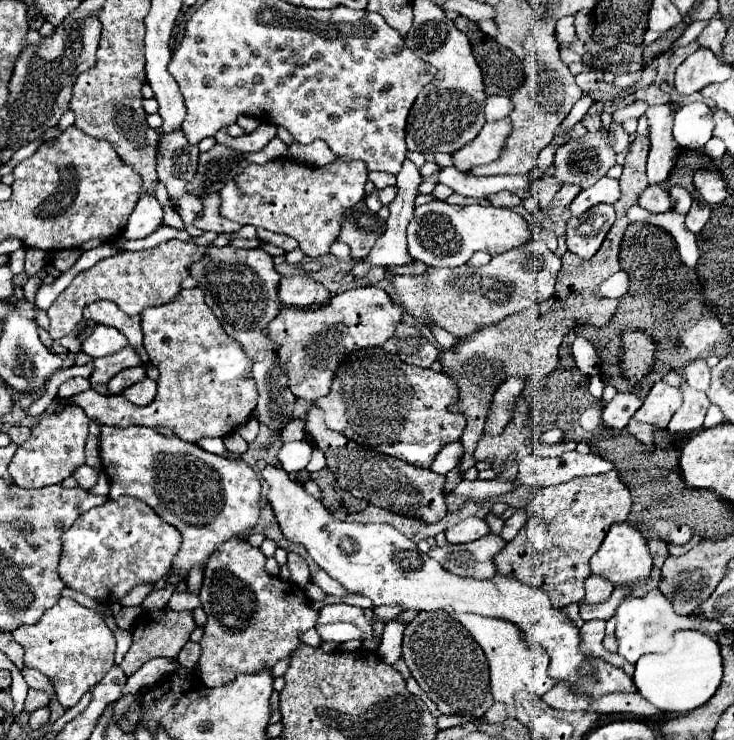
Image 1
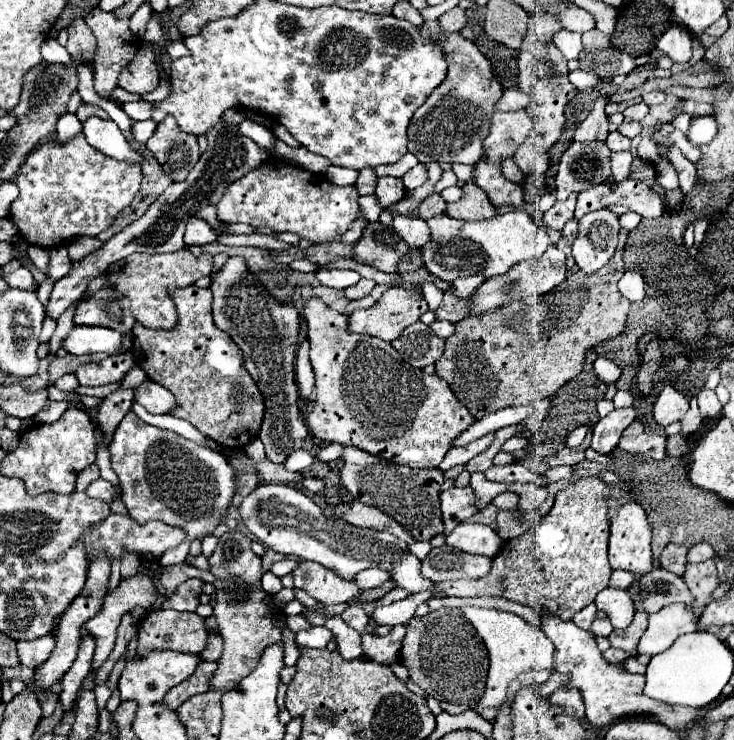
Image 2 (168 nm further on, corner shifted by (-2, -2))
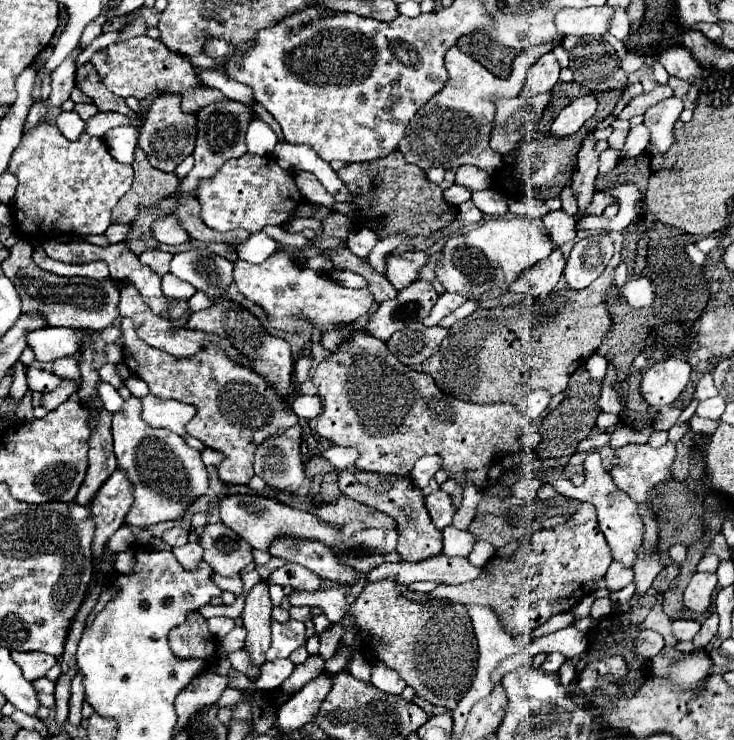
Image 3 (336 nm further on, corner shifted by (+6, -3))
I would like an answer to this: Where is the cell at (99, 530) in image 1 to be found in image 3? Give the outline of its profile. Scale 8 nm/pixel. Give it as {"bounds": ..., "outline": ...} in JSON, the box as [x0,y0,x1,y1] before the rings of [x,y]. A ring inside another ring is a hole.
{"bounds":[163,528,189,546],"outline":[[[171,528],[163,534],[163,540],[169,544],[169,546],[183,546],[187,544],[187,536],[189,536],[189,530],[185,528]]]}

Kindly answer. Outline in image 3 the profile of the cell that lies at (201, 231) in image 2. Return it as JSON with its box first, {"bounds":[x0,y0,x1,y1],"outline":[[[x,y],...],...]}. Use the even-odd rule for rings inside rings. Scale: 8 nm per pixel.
{"bounds":[151,216,189,244],"outline":[[[165,216],[165,220],[155,220],[155,228],[151,228],[151,234],[161,244],[183,244],[189,242],[187,232],[171,220],[171,216]]]}

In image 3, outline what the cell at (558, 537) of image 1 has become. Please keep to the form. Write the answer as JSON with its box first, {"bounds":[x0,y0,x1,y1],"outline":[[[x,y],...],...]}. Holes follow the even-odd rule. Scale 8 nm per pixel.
{"bounds":[431,504,611,636],"outline":[[[583,504],[565,524],[525,538],[515,554],[507,558],[493,556],[477,580],[459,586],[441,584],[431,596],[447,598],[457,604],[489,606],[499,616],[505,632],[519,636],[533,632],[551,616],[571,610],[581,598],[589,596],[593,584],[605,576],[611,562],[611,548],[599,530],[595,508]]]}

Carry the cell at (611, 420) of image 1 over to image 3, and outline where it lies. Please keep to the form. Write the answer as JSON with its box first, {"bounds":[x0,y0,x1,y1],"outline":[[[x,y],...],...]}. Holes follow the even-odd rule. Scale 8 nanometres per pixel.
{"bounds":[551,452,643,566],"outline":[[[593,452],[587,456],[587,460],[585,460],[585,484],[583,486],[573,486],[567,478],[559,478],[551,484],[559,494],[563,494],[567,498],[577,498],[581,502],[593,504],[597,508],[601,532],[605,534],[605,538],[611,546],[613,560],[623,562],[625,566],[633,566],[633,562],[637,558],[637,548],[639,548],[641,538],[643,538],[643,522],[637,516],[637,504],[631,498],[627,498],[623,492],[619,492],[619,488],[615,488],[615,482],[611,480],[611,474],[603,468],[599,454]]]}

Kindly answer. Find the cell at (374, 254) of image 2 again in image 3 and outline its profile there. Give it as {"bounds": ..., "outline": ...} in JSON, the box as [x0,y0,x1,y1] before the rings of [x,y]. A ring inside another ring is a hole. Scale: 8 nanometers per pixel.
{"bounds":[387,252,427,290],"outline":[[[407,252],[403,256],[387,256],[387,278],[393,288],[403,290],[407,284],[419,280],[419,270],[427,264],[427,252]]]}

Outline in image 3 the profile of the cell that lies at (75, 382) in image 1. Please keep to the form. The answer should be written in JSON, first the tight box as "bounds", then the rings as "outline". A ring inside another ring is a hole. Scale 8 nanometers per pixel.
{"bounds":[27,368,61,392],"outline":[[[27,368],[27,386],[33,392],[35,390],[37,392],[51,392],[59,382],[61,382],[61,378],[55,376],[53,372],[39,370],[39,368]]]}

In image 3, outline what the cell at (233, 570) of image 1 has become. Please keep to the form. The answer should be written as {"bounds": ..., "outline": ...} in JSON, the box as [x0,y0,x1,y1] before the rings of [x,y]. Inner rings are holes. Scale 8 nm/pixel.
{"bounds":[201,524,253,576],"outline":[[[207,524],[201,532],[201,546],[205,548],[203,560],[209,562],[211,568],[221,576],[231,576],[233,570],[243,570],[253,562],[253,548],[225,524]]]}

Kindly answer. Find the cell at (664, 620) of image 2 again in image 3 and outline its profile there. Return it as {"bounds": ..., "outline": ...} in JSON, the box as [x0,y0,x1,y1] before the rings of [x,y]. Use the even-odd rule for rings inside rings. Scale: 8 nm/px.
{"bounds":[673,620,701,650],"outline":[[[675,620],[673,622],[673,634],[679,638],[679,650],[693,648],[691,640],[699,632],[699,628],[701,628],[701,622],[697,622],[697,620]]]}

